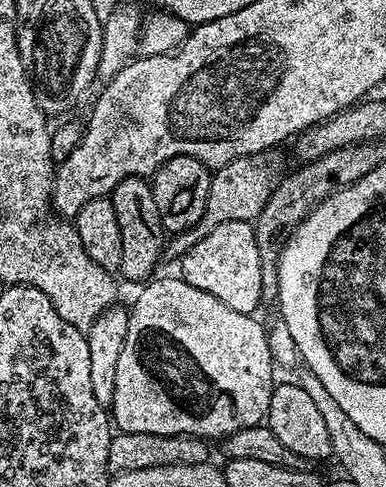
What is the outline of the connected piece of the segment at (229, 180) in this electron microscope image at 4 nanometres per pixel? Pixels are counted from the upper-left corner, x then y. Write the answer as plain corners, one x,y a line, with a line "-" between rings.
276,152
235,158
225,166
219,167
210,180
210,196
206,196
206,212
202,212
202,220
198,220
196,226
191,226
190,229
175,235
167,243
167,253
182,256
190,248
194,248
194,244
198,244
198,240
202,240
202,236
206,236
206,232
218,228
218,224
252,222
259,218
266,200
270,200
270,196
279,184
281,177
280,158

